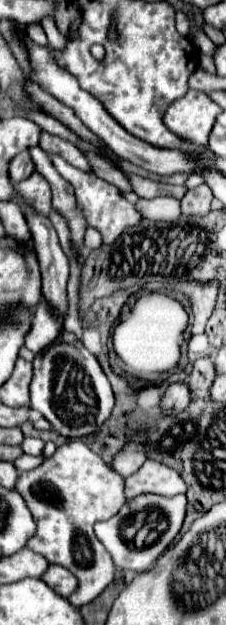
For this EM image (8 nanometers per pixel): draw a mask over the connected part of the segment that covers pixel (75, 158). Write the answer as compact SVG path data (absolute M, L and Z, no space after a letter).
M43 131L41 141L39 141L39 147L45 149L45 151L49 151L49 153L61 155L63 159L67 159L67 161L69 161L73 167L77 167L77 169L85 169L87 173L93 173L93 167L91 167L89 159L85 157L85 153L79 151L79 149L77 149L75 145L71 145L69 141L61 139L61 137L55 137L55 135L49 135L49 133Z

